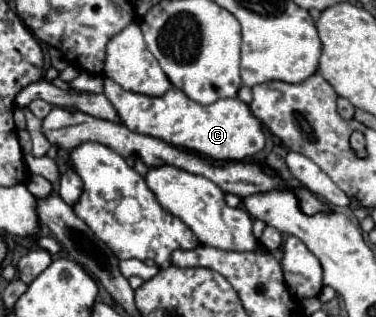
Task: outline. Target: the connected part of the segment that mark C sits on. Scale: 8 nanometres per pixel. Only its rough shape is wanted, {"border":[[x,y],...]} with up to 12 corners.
{"border":[[103,79],[127,129],[211,159],[265,147],[239,99],[211,105],[181,89],[163,97]]}

